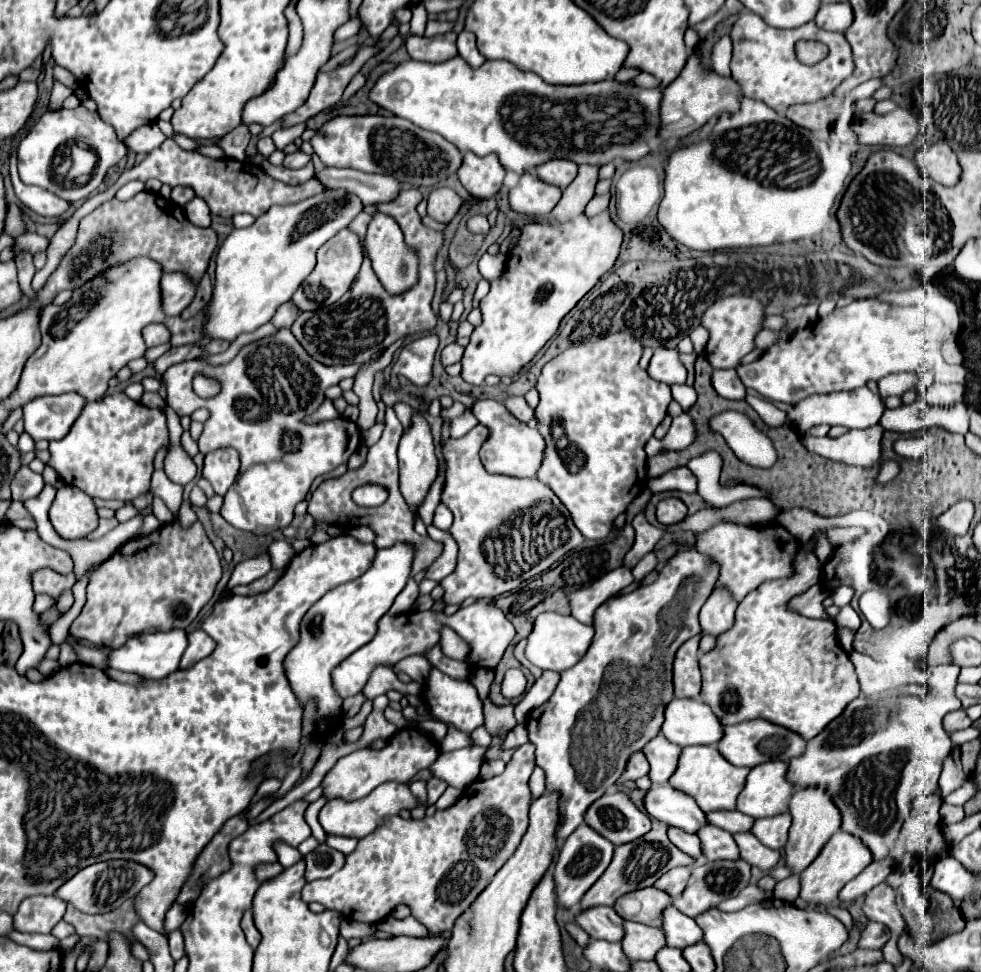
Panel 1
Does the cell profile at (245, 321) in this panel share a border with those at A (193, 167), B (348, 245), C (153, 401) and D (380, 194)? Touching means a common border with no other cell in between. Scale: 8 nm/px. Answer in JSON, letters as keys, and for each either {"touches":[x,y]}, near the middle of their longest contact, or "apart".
{"A":{"touches":[292,203]},"B":{"touches":[315,261]},"C":"apart","D":{"touches":[349,193]}}

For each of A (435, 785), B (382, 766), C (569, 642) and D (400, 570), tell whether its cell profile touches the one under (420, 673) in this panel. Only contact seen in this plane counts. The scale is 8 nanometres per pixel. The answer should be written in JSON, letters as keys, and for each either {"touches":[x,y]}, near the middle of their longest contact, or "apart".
{"A":"apart","B":"apart","C":"apart","D":"apart"}

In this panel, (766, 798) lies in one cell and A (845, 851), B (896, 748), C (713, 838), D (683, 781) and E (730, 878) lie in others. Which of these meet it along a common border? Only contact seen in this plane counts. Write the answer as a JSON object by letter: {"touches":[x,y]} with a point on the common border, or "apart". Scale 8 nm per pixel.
{"A":"apart","B":{"touches":[788,777]},"C":"apart","D":{"touches":[742,789]},"E":"apart"}

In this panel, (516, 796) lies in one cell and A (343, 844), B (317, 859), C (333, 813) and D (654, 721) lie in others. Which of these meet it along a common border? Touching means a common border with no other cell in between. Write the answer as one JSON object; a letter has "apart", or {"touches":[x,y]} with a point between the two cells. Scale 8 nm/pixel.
{"A":{"touches":[354,849]},"B":{"touches":[331,874]},"C":{"touches":[380,827]},"D":{"touches":[534,751]}}

